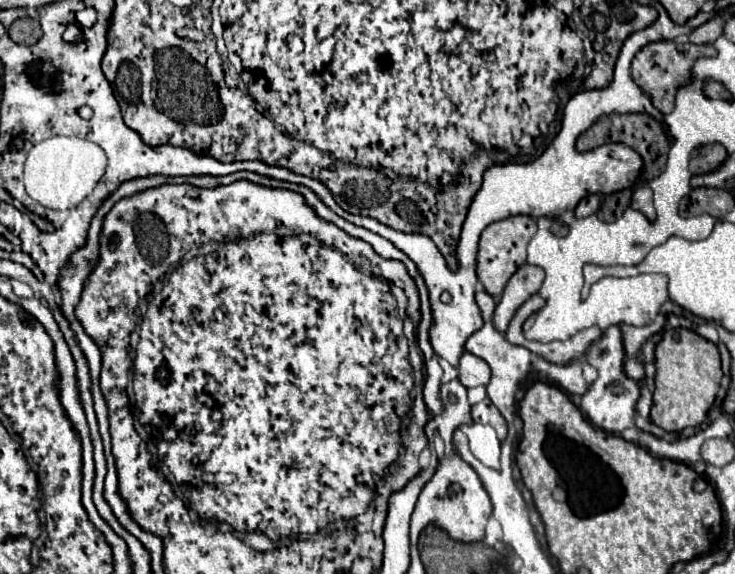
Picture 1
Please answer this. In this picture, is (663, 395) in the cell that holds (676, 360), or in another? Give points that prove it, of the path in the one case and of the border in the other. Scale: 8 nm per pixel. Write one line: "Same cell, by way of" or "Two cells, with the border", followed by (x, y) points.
Same cell, by way of (664, 374)

